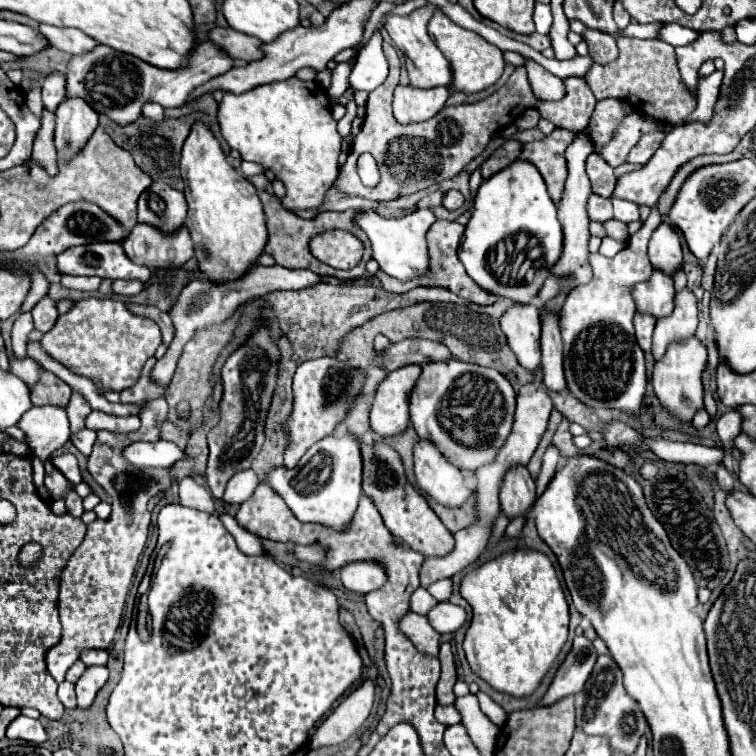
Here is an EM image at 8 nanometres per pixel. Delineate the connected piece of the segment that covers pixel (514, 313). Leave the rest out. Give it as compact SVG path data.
M534 303L514 305L500 317L500 327L506 335L508 347L516 355L518 363L530 373L538 371L540 359L540 321L538 307Z

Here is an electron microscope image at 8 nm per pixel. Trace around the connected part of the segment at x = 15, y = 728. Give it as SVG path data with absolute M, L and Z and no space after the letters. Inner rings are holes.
M18 715L8 725L6 737L8 739L24 739L24 741L30 741L30 743L36 743L36 745L40 745L48 739L42 723L38 719L30 719L30 717L24 717L24 715Z

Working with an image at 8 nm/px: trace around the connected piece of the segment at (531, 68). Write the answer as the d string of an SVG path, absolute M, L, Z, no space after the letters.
M528 57L524 59L524 67L528 71L528 79L530 79L530 85L532 85L532 91L536 97L548 99L548 101L564 97L564 85L562 85L560 77L552 75L540 63L536 63Z

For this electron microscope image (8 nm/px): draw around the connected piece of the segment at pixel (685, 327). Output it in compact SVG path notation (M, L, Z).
M684 289L674 299L674 311L668 319L660 319L654 329L652 341L652 355L660 361L666 355L670 343L682 343L696 333L698 327L698 309L696 297Z

